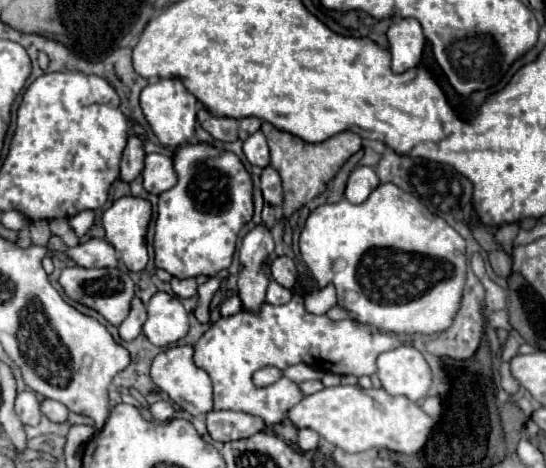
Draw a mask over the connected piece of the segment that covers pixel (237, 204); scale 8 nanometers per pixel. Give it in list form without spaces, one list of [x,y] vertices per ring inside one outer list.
[[[186,144],[174,154],[174,170],[178,174],[178,184],[160,194],[158,202],[158,220],[154,236],[154,264],[156,268],[168,270],[176,278],[192,276],[216,276],[222,270],[228,270],[236,250],[236,238],[240,228],[252,218],[252,180],[242,162],[234,152],[210,144]]]

